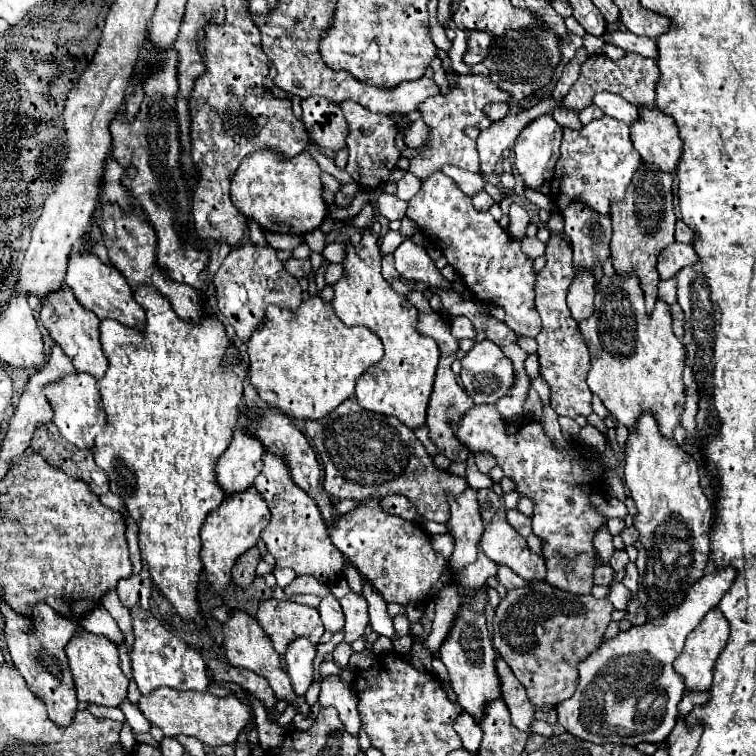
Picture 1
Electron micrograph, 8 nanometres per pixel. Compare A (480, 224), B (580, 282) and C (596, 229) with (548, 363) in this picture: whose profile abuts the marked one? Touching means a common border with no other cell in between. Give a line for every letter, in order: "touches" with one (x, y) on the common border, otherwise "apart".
A: touches (536, 308)
B: touches (566, 297)
C: touches (571, 249)

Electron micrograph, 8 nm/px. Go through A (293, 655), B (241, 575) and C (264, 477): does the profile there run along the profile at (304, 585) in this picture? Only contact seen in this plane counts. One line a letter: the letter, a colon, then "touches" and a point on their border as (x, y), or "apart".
A: apart
B: apart
C: touches (315, 577)

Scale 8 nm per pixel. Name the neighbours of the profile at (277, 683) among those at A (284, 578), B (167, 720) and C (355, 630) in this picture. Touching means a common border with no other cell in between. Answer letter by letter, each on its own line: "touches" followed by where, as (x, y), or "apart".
A: apart
B: apart
C: apart

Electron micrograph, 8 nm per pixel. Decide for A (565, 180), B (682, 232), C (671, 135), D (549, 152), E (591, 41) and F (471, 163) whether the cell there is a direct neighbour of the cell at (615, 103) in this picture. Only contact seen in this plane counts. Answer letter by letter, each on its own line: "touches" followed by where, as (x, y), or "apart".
A: touches (617, 119)
B: apart
C: touches (637, 116)
D: apart
E: apart
F: apart

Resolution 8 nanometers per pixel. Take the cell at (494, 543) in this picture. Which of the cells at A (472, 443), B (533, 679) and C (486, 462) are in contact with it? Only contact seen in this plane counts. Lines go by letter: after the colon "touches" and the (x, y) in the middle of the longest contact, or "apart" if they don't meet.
A: touches (544, 566)
B: touches (535, 580)
C: apart

